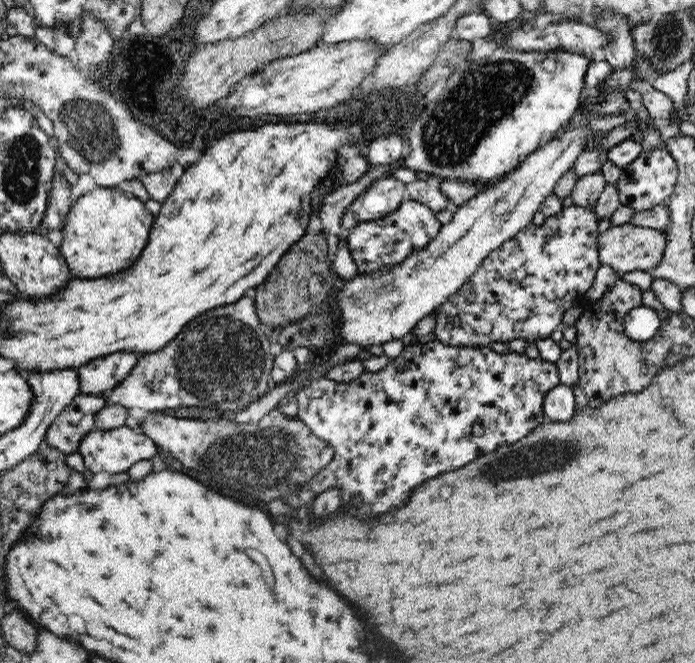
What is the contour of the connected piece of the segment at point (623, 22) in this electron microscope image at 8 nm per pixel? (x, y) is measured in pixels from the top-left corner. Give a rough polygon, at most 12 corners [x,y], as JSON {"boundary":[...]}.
{"boundary":[[604,15],[595,22],[611,34],[605,62],[613,69],[632,67],[632,26],[622,15]]}

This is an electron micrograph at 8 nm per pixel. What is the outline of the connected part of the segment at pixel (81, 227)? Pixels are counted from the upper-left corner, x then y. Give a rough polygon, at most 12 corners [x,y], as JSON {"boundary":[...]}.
{"boundary":[[98,187],[69,208],[60,254],[73,277],[130,268],[154,219]]}

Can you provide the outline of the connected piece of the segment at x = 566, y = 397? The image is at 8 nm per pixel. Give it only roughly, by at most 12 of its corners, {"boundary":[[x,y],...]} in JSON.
{"boundary":[[566,384],[546,392],[542,410],[549,421],[574,416],[574,392]]}

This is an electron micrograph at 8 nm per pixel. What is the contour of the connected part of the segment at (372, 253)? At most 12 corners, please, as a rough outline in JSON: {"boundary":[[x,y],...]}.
{"boundary":[[407,198],[345,232],[358,275],[401,265],[442,225]]}

